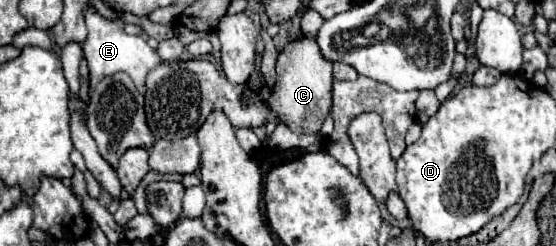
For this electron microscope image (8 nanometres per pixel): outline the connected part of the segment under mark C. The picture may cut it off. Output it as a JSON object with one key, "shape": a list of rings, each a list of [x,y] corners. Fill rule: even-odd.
{"shape":[[[313,36],[291,42],[277,58],[277,82],[269,96],[269,108],[277,114],[279,122],[295,134],[319,134],[325,116],[331,110],[333,62],[325,60]]]}

